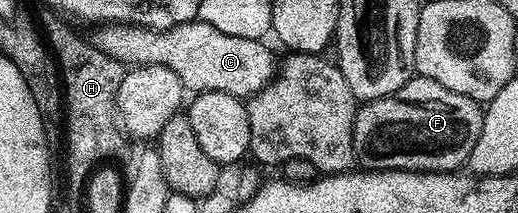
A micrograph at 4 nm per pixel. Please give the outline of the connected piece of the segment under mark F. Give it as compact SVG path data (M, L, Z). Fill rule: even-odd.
M414 75L399 91L358 107L353 127L353 154L356 163L371 172L454 172L464 164L471 150L475 150L484 121L485 114L478 101L455 94L455 90L447 90L447 86L439 86L431 78Z

